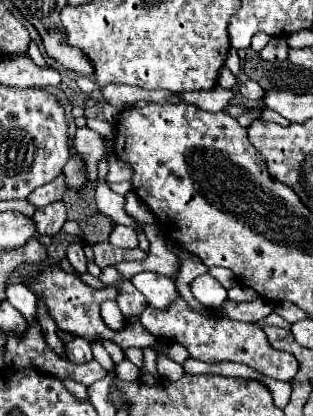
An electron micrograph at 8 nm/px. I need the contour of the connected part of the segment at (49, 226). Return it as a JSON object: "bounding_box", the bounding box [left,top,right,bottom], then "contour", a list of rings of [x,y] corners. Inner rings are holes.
{"bounding_box":[33,200,67,234],"contour":[[[63,200],[51,202],[47,208],[37,208],[33,218],[35,218],[39,234],[57,234],[61,230],[63,222],[67,220]]]}

